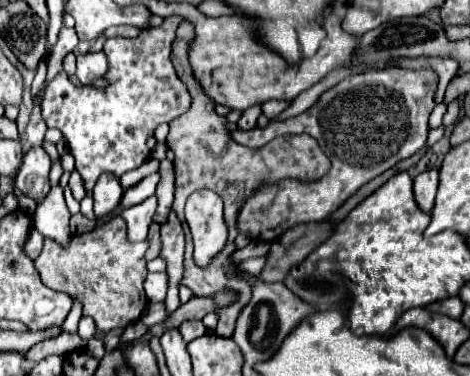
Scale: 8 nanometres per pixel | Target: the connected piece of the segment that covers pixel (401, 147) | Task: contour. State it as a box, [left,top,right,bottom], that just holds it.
[229,67,439,241]

